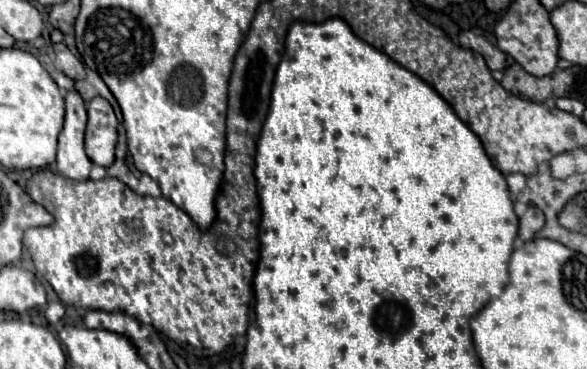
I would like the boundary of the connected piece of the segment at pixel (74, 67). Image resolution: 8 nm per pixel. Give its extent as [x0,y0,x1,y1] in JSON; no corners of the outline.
[54,44,86,80]

